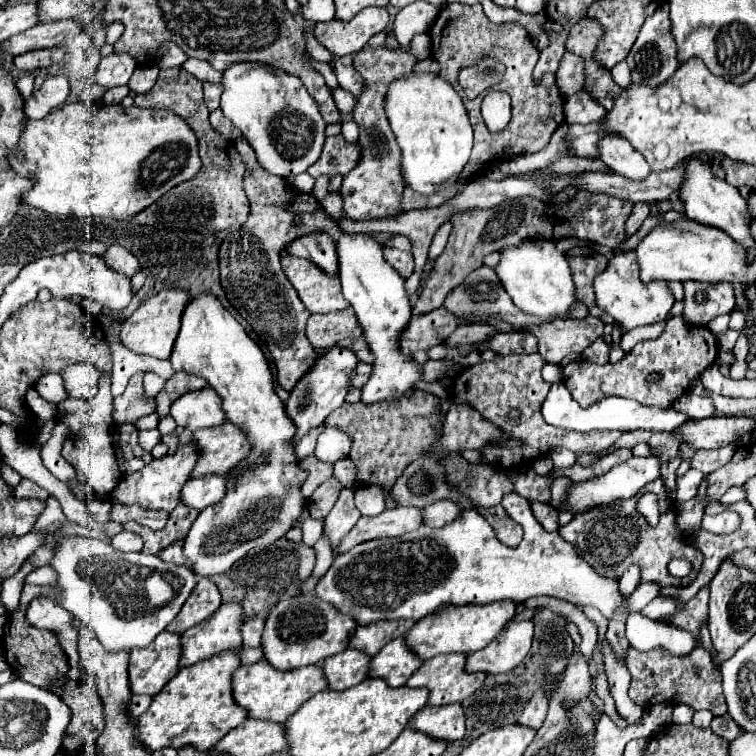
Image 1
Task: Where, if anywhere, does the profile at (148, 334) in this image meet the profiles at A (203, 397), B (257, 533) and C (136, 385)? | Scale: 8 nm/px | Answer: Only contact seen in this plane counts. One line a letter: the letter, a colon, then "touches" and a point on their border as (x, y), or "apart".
A: apart
B: touches (179, 327)
C: apart

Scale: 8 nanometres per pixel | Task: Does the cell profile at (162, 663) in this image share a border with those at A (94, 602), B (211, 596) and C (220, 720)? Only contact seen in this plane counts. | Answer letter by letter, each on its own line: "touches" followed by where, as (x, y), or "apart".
A: touches (150, 642)
B: touches (173, 632)
C: touches (166, 682)

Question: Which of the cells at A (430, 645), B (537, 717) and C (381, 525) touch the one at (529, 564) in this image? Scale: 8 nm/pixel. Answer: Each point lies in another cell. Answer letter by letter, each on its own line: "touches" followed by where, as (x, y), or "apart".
A: touches (466, 604)
B: apart
C: touches (379, 538)

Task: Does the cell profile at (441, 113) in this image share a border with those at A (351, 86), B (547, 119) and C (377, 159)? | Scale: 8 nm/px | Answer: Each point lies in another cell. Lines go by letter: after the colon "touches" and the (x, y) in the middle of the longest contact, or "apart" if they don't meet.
A: apart
B: touches (468, 119)
C: touches (392, 130)

